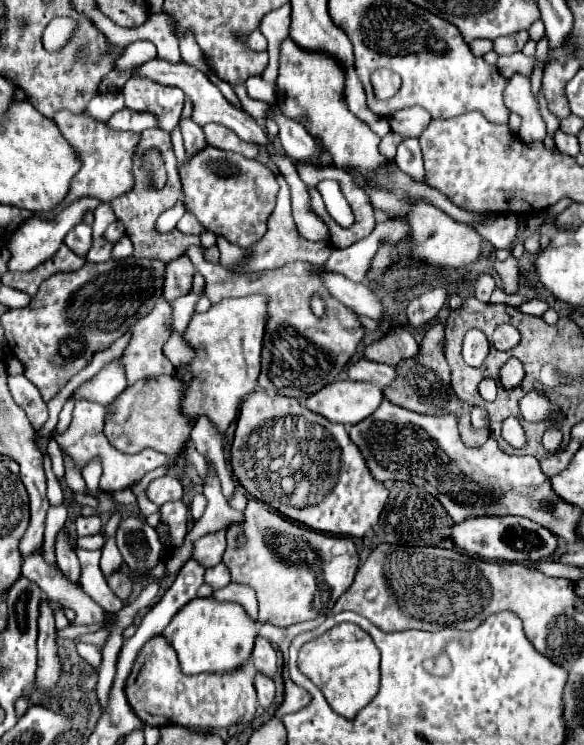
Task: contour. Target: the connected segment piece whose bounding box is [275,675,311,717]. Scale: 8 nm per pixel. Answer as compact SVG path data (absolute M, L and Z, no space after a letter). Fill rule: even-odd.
M285 675L285 695L283 695L283 701L279 705L279 709L275 711L275 717L283 717L287 713L293 713L293 711L299 711L303 709L307 703L309 703L309 693L297 685L291 683L291 679Z

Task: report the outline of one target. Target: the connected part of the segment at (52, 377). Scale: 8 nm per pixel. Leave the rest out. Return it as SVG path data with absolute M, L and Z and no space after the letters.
M135 257L85 263L79 271L55 273L45 279L29 307L1 315L11 351L23 361L25 377L41 391L45 401L55 397L95 353L109 349L115 339L131 331L131 325L153 311L163 293L165 265L157 259Z

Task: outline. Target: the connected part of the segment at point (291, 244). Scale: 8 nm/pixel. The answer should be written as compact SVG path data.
M277 175L277 181L279 181L281 189L279 189L277 207L269 219L269 229L267 229L265 237L259 243L255 243L255 247L239 249L239 247L233 247L229 241L225 241L225 237L217 235L217 247L221 251L221 265L239 267L241 273L253 273L253 271L263 271L263 269L277 269L290 261L313 262L313 258L328 258L332 253L334 248L329 241L312 243L297 233L297 227L295 227L295 221L291 215L291 191L289 191L283 175Z

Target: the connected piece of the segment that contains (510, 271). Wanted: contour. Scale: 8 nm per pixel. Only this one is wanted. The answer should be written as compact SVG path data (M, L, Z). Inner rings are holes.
M507 259L507 261L495 261L493 269L499 273L499 277L503 279L505 287L509 289L507 293L515 293L515 283L517 283L517 267L515 267L515 259Z

